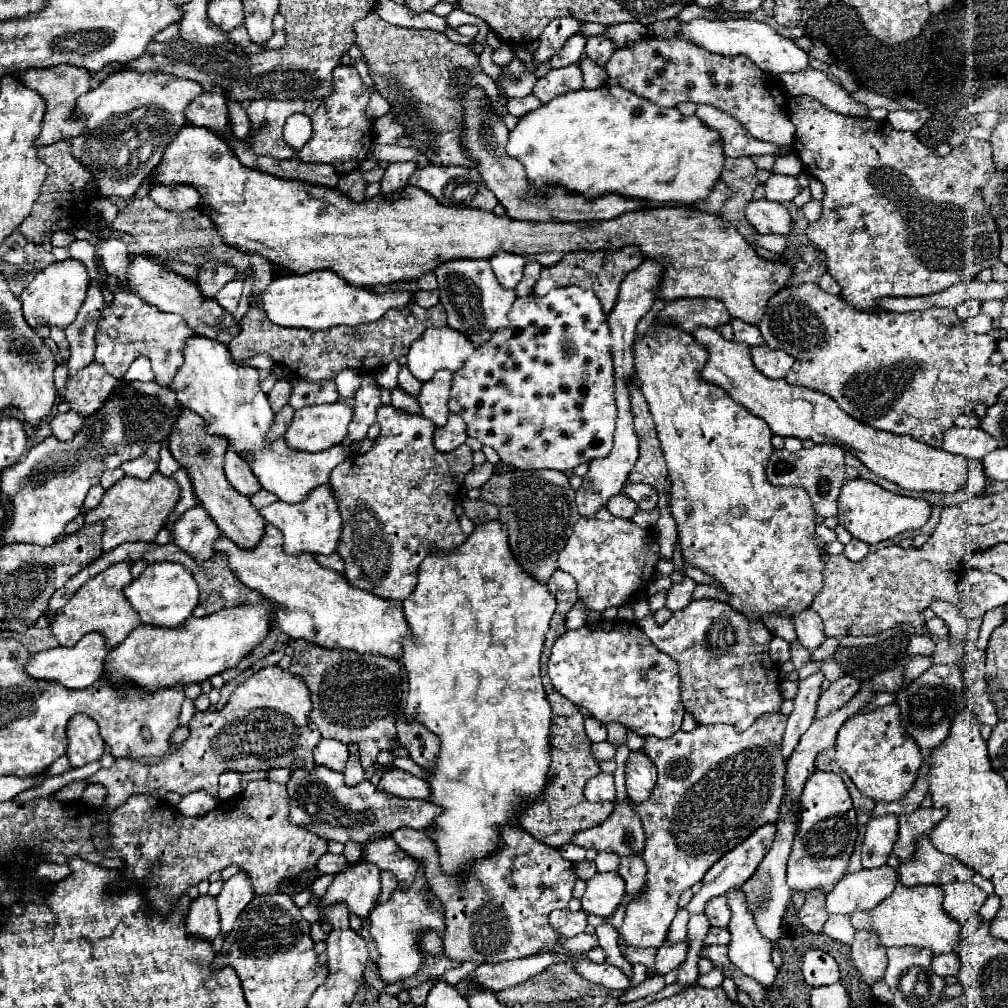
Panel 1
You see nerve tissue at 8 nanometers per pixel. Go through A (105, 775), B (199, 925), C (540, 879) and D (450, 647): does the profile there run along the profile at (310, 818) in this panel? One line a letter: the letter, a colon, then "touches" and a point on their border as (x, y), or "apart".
A: touches (303, 768)
B: apart
C: touches (409, 828)
D: touches (440, 814)

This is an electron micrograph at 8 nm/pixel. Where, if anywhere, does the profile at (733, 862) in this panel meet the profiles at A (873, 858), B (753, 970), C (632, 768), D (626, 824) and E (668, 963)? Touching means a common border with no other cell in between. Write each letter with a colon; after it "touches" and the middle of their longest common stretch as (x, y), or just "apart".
A: apart
B: touches (731, 887)
C: apart
D: apart
E: touches (677, 941)

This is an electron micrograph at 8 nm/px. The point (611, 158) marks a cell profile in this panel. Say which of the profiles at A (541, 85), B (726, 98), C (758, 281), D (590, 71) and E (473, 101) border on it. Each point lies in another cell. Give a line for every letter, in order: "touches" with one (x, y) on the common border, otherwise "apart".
A: touches (561, 95)
B: touches (645, 98)
C: touches (684, 205)
D: touches (594, 88)
E: touches (561, 185)

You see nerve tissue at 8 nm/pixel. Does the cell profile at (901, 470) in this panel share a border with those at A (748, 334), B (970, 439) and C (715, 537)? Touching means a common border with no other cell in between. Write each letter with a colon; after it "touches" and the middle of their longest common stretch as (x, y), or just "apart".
A: touches (742, 342)
B: touches (959, 455)
C: touches (723, 388)

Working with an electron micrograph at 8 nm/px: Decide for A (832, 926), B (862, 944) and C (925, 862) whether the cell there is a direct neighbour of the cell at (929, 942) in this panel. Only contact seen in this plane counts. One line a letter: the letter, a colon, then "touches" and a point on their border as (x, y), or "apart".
A: touches (851, 922)
B: touches (875, 932)
C: touches (918, 886)

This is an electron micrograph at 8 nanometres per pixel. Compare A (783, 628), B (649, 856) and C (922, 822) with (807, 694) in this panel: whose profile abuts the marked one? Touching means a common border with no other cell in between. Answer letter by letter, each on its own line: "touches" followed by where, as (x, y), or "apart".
A: apart
B: touches (782, 738)
C: apart

